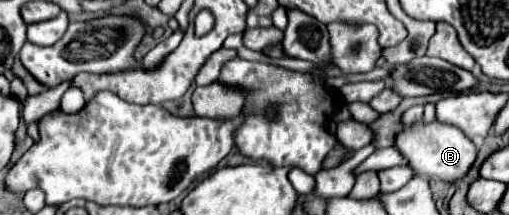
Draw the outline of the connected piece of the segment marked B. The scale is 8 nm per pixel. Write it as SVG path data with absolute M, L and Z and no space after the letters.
M436 121L428 123L428 125L418 123L416 127L400 131L396 135L396 147L408 159L408 165L418 175L428 175L432 179L440 179L446 183L454 183L454 181L460 181L462 177L466 177L478 155L476 145L460 129L456 129L452 125L442 125Z

